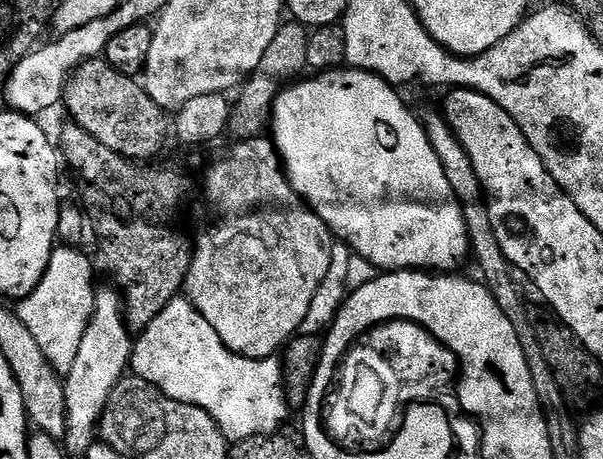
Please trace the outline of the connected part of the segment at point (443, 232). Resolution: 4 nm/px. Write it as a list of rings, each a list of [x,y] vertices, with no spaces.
[[[347,66],[345,69],[323,71],[315,74],[314,79],[303,78],[280,92],[274,103],[272,112],[272,138],[278,155],[282,158],[285,173],[290,178],[298,196],[303,203],[315,211],[328,225],[331,235],[350,246],[351,252],[362,259],[367,259],[377,270],[382,273],[391,271],[428,271],[431,273],[454,273],[459,270],[465,259],[472,255],[470,237],[466,222],[462,216],[462,204],[452,193],[452,185],[448,185],[448,177],[444,177],[444,165],[440,165],[440,157],[436,157],[436,149],[432,149],[432,141],[428,141],[426,131],[422,128],[422,120],[406,108],[406,103],[401,99],[399,92],[385,79],[375,75],[373,71],[360,71],[356,67]]]

